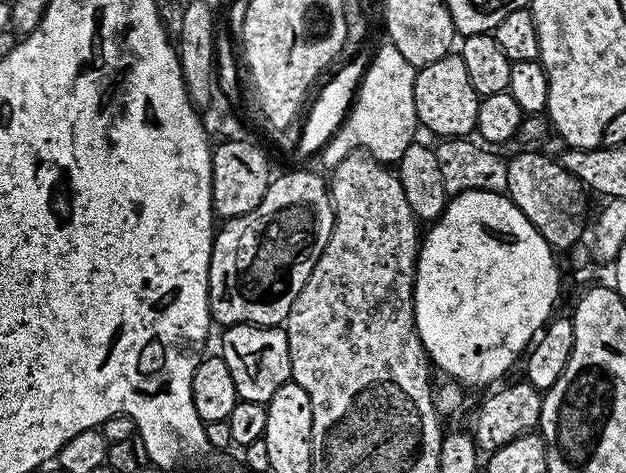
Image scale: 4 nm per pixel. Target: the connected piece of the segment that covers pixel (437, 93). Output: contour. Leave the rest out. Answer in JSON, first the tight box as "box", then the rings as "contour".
{"box":[414,52,480,138],"contour":[[[461,52],[445,53],[436,63],[421,66],[414,74],[414,98],[419,126],[435,133],[435,138],[470,137],[478,128],[476,115],[480,98],[472,87],[472,79],[468,79]]]}

